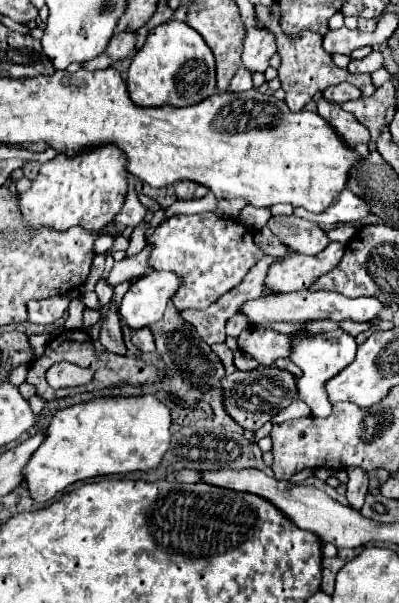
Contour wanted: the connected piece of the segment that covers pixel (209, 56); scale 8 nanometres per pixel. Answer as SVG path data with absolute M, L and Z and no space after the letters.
M168 21L150 31L128 69L128 93L140 107L190 107L216 93L214 53L188 23Z

